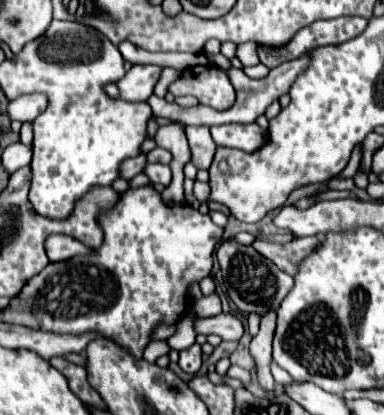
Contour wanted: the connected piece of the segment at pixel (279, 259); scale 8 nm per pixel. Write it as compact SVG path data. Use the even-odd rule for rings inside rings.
M303 237L303 239L293 239L291 243L277 245L277 243L267 243L261 239L253 241L253 249L263 257L271 259L281 271L295 275L297 265L315 249L319 247L317 237Z

